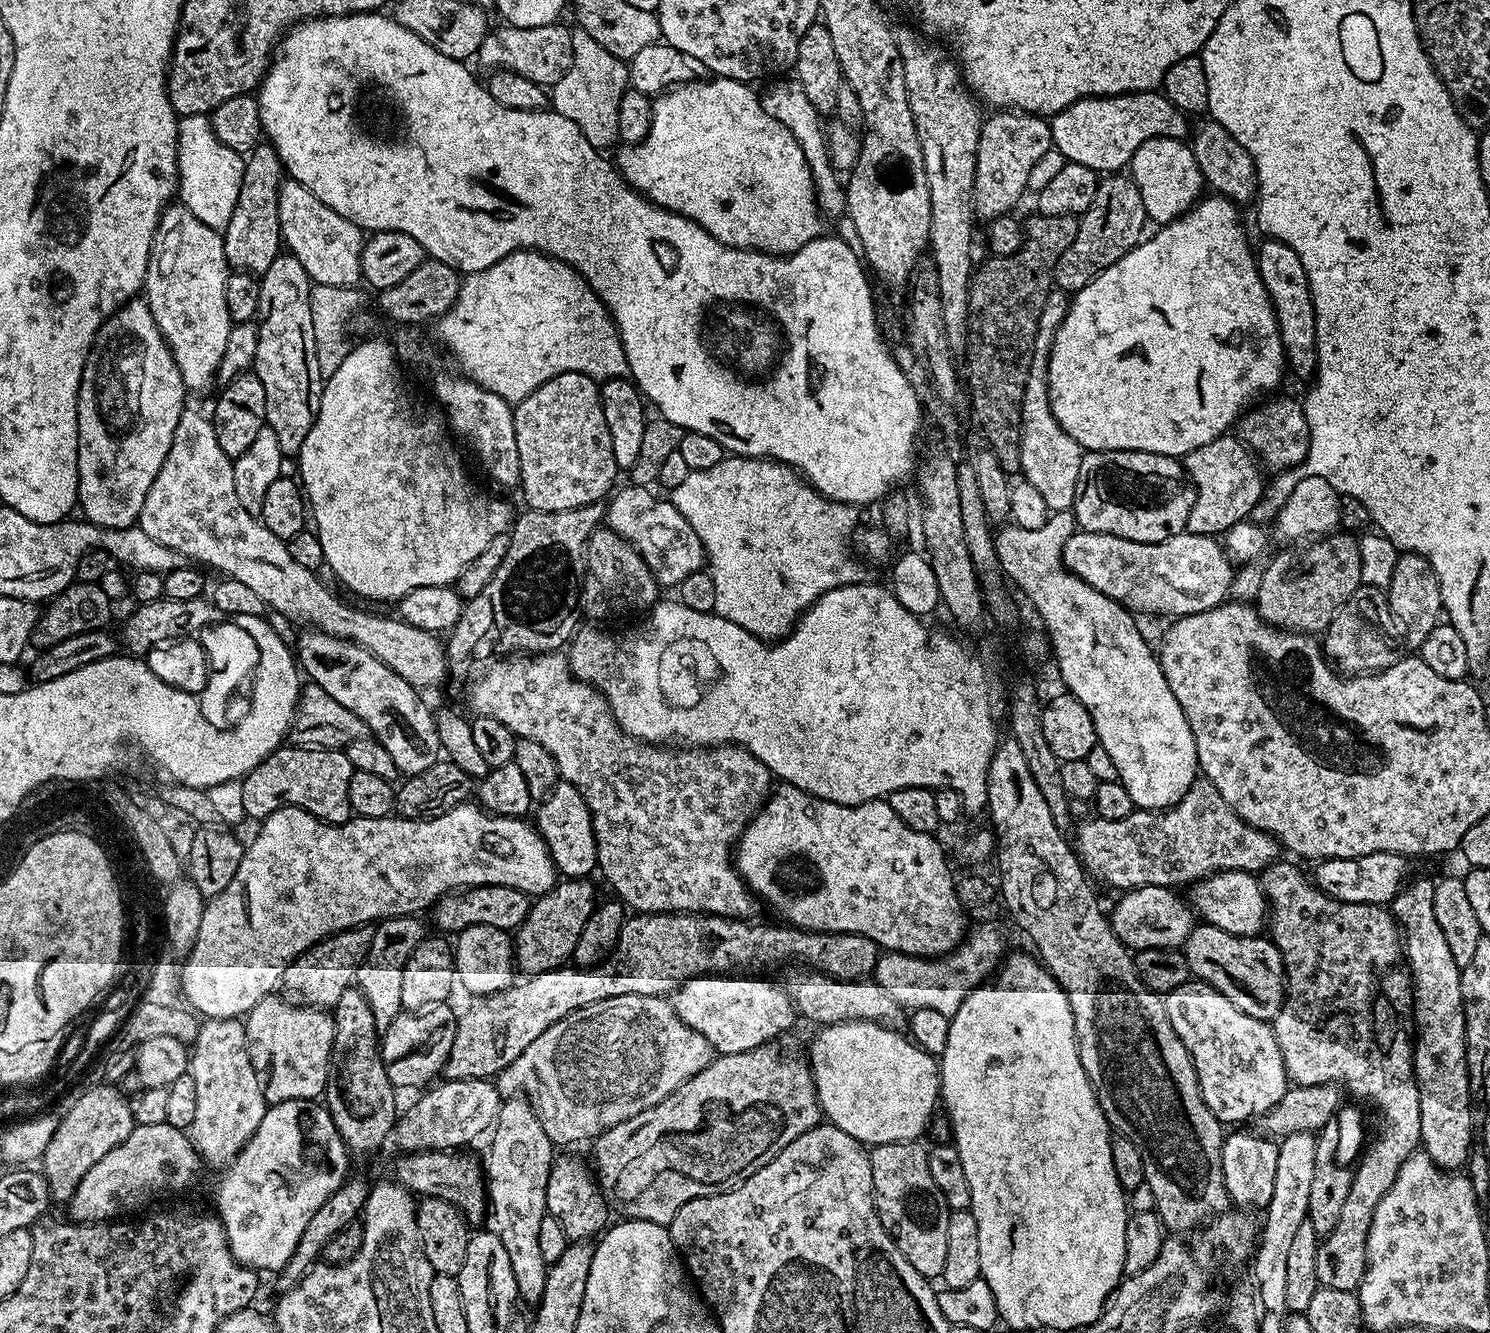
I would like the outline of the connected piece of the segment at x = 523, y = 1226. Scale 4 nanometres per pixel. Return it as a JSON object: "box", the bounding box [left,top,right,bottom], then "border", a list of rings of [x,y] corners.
{"box":[482,1094,554,1306],"border":[[[517,1094],[515,1096],[507,1097],[500,1105],[500,1113],[496,1115],[496,1122],[491,1129],[490,1137],[492,1136],[492,1145],[488,1148],[488,1157],[482,1160],[482,1168],[486,1173],[486,1191],[488,1193],[488,1202],[490,1205],[490,1220],[494,1225],[494,1231],[498,1238],[502,1238],[502,1246],[506,1246],[506,1254],[510,1258],[510,1270],[514,1270],[514,1282],[518,1282],[518,1290],[520,1291],[519,1299],[524,1300],[529,1306],[535,1306],[540,1303],[542,1298],[542,1290],[544,1283],[548,1277],[548,1265],[545,1264],[542,1258],[542,1250],[538,1246],[538,1230],[542,1227],[542,1218],[547,1213],[548,1207],[546,1206],[546,1182],[550,1178],[550,1170],[552,1169],[552,1161],[554,1159],[554,1145],[552,1139],[546,1134],[546,1130],[542,1130],[542,1122],[538,1118],[538,1114],[532,1108],[531,1100],[525,1098],[523,1095]]]}

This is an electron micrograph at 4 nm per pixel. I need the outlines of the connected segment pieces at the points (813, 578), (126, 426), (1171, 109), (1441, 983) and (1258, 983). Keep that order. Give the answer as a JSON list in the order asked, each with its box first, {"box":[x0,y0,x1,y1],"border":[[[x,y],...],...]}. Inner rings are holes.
[{"box":[670,454,865,642],"border":[[[728,454],[716,466],[706,470],[690,472],[680,486],[671,489],[670,499],[672,505],[682,514],[682,518],[686,518],[686,522],[690,522],[690,526],[694,526],[694,534],[698,534],[707,559],[710,561],[712,581],[716,587],[716,606],[714,609],[716,615],[742,626],[742,630],[754,634],[759,640],[775,642],[787,636],[795,628],[796,621],[803,616],[804,611],[822,594],[847,584],[859,584],[865,579],[863,568],[865,565],[854,555],[854,548],[850,543],[858,528],[858,523],[856,524],[857,509],[853,505],[826,498],[816,488],[813,488],[801,473],[788,464],[781,464],[778,460],[770,460],[759,456]]]},{"box":[78,298,186,528],"border":[[[133,298],[121,304],[96,331],[78,390],[78,508],[84,511],[81,513],[88,523],[100,528],[130,528],[139,521],[142,502],[146,502],[146,494],[150,486],[154,486],[154,478],[158,470],[162,470],[166,454],[170,454],[174,430],[180,415],[186,411],[184,396],[182,374],[150,314],[147,300]]]},{"box":[1050,90,1190,174],"border":[[[1160,90],[1127,92],[1121,96],[1087,96],[1056,113],[1050,123],[1055,151],[1062,153],[1067,163],[1090,166],[1098,174],[1116,174],[1127,169],[1138,146],[1150,138],[1184,140],[1190,132],[1189,117],[1180,112],[1178,106],[1174,106],[1174,102],[1170,102]]]},{"box":[1390,879,1474,1170],"border":[[[1431,879],[1405,883],[1400,893],[1392,899],[1390,911],[1402,933],[1402,947],[1412,987],[1410,996],[1414,1001],[1414,1024],[1418,1029],[1414,1036],[1412,1065],[1418,1086],[1418,1110],[1422,1118],[1422,1151],[1441,1170],[1460,1170],[1467,1165],[1474,1148],[1474,1097],[1466,1062],[1466,1026],[1459,981],[1461,969],[1450,955],[1450,946],[1446,946],[1446,938],[1438,927],[1438,918],[1434,918],[1434,883]]]},{"box":[1182,923,1284,1021],"border":[[[1197,923],[1182,945],[1189,973],[1199,983],[1209,984],[1214,990],[1226,994],[1238,1010],[1250,1018],[1273,1021],[1284,1005],[1284,963],[1282,954],[1271,939],[1263,935],[1235,936],[1218,930],[1213,924]]]}]

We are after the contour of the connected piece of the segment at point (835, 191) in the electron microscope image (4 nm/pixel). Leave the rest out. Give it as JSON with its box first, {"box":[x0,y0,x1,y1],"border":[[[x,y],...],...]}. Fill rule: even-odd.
{"box":[760,78,847,217],"border":[[[780,78],[771,81],[766,87],[768,88],[764,92],[762,90],[760,94],[763,109],[771,117],[777,118],[778,122],[782,122],[794,134],[794,138],[798,139],[798,144],[806,156],[807,165],[810,166],[812,180],[815,182],[816,201],[821,213],[827,217],[842,216],[847,211],[847,193],[829,157],[826,132],[820,113],[814,110],[803,86],[795,78]]]}

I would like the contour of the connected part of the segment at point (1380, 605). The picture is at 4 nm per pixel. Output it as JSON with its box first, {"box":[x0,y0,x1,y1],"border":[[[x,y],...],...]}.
{"box":[1322,582,1402,674],"border":[[[1369,582],[1361,583],[1354,594],[1332,616],[1327,632],[1322,636],[1324,655],[1341,674],[1371,674],[1394,666],[1401,659],[1402,640],[1398,635],[1396,615],[1388,605],[1388,593]]]}

